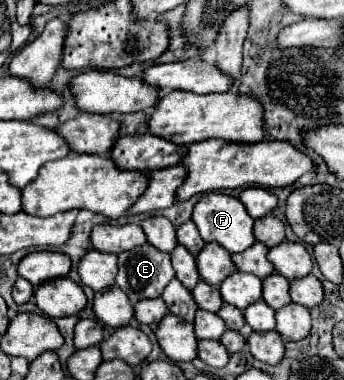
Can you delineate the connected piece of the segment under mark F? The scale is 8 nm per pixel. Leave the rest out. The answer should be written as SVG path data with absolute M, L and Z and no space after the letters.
M218 192L204 194L198 200L198 204L194 206L192 220L204 242L218 242L228 252L244 252L246 248L250 248L256 242L256 236L252 232L254 220L246 212L244 204L234 196L226 196L226 194L218 194Z

